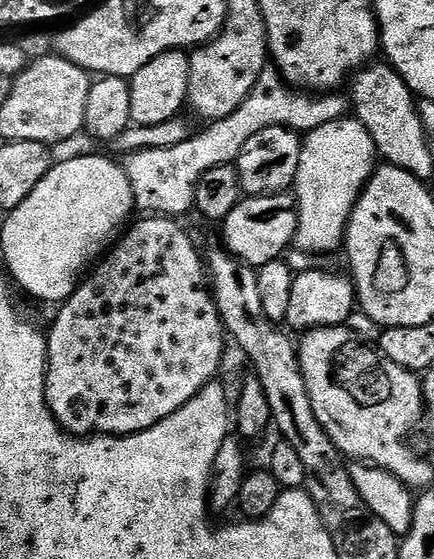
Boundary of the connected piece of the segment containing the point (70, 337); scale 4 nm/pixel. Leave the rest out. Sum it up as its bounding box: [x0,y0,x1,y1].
[45,214,229,438]

